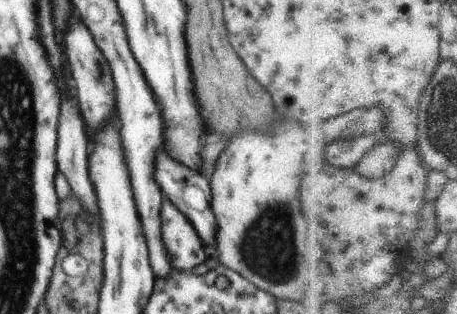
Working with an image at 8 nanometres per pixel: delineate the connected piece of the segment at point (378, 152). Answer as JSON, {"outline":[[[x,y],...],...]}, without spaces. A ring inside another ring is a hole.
{"outline":[[[393,143],[375,146],[357,167],[357,171],[367,179],[378,180],[391,173],[401,155],[401,149]]]}

